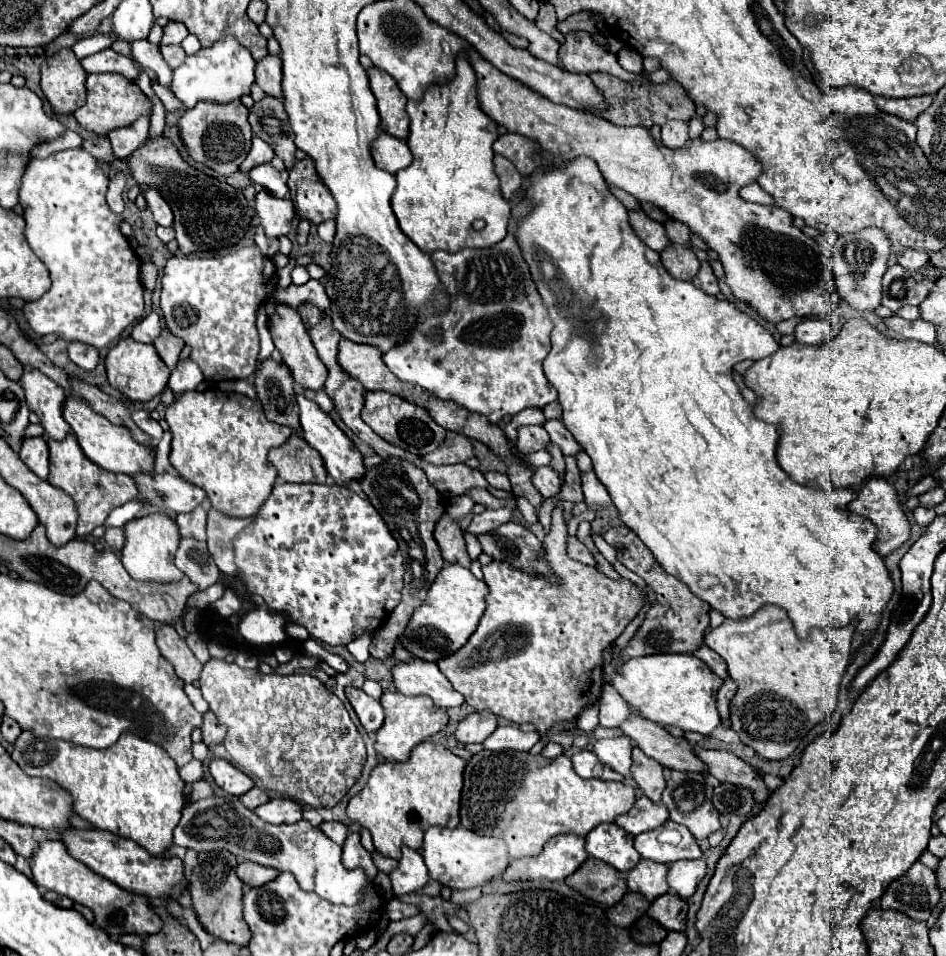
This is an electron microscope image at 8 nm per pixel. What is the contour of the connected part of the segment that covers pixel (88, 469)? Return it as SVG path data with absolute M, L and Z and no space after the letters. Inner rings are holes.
M68 434L66 440L62 442L50 442L50 474L48 474L48 482L64 492L68 492L78 508L78 528L76 534L88 536L96 526L102 526L108 518L108 514L116 508L122 506L130 500L134 500L136 496L136 486L134 480L126 474L110 474L110 470L104 470L100 466L96 466L94 462L90 462L86 458L86 454L82 454L82 448L78 446L76 438L72 434Z

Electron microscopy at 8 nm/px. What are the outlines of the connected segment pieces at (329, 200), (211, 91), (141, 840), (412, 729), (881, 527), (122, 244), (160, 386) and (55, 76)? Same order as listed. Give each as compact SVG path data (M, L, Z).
M312 158L298 160L288 176L288 188L292 194L294 210L300 218L312 224L322 224L336 218L336 202L324 182L318 178Z
M224 36L212 46L200 48L196 54L186 56L184 64L174 70L170 88L186 104L186 108L194 108L202 100L228 104L250 94L250 88L254 84L254 68L256 60L252 58L252 54L244 46L240 46L234 36Z
M22 732L20 738L14 742L12 752L14 762L28 774L28 776L40 776L54 780L60 788L64 788L72 796L74 814L88 820L94 828L108 830L116 836L134 840L138 846L142 846L152 856L162 856L172 846L172 830L180 822L182 808L186 804L184 800L184 782L178 774L176 762L156 744L142 740L136 734L122 734L116 744L96 750L96 748L84 748L68 742L54 742L54 740L40 740L30 732Z
M384 692L380 698L380 704L384 708L386 720L384 720L382 728L376 732L374 748L386 760L406 762L416 744L434 736L436 732L440 732L448 724L446 712L442 708L434 706L430 702L430 698L426 698L426 696L404 696L398 692Z
M870 478L862 490L858 492L858 498L854 502L850 502L850 508L854 510L854 514L860 514L860 516L866 516L870 518L876 526L878 526L878 540L876 540L876 550L886 556L894 550L898 550L910 536L910 522L902 510L902 504L900 504L900 498L898 498L898 492L896 488L884 480L884 478Z
M80 146L74 148L74 150L54 152L54 154L50 154L50 156L44 158L44 160L32 160L32 162L26 166L26 174L22 176L22 186L20 186L20 206L24 208L24 214L22 214L22 216L24 216L24 220L26 220L24 236L26 236L28 244L30 244L30 248L34 250L34 254L46 264L46 268L48 268L50 274L52 274L52 286L50 286L50 290L48 290L40 300L28 302L28 304L24 306L24 314L26 314L26 318L28 318L30 326L32 326L32 330L34 330L36 334L40 334L40 336L46 336L46 334L56 332L56 334L60 334L60 338L66 340L66 342L78 340L78 342L86 342L86 344L90 344L90 346L96 346L96 348L100 350L100 348L108 346L110 342L114 342L114 340L122 334L124 328L136 324L136 322L140 320L142 312L144 312L144 300L142 300L142 294L144 294L144 292L142 292L142 282L140 282L140 260L138 260L138 256L132 252L132 248L128 246L128 238L122 236L122 232L118 230L118 224L120 224L124 218L122 218L120 214L114 214L114 212L108 208L106 198L104 198L106 190L108 190L108 178L106 178L104 172L98 168L98 162L94 160L94 156L90 156L90 154L88 154L84 148L80 148Z
M124 338L114 348L110 348L110 352L106 356L106 372L108 372L110 386L114 386L126 398L136 400L136 402L148 402L154 396L162 394L168 384L168 376L170 376L168 366L162 362L162 358L154 350L154 346L140 344L132 338Z
M60 50L42 64L42 92L54 114L74 114L86 102L86 72L70 50Z

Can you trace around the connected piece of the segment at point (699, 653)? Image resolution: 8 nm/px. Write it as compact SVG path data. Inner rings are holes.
M702 644L702 646L694 652L694 656L700 658L702 662L706 662L706 666L708 666L716 676L720 676L722 680L728 676L728 672L726 672L726 662L724 662L714 650L710 650L706 644Z

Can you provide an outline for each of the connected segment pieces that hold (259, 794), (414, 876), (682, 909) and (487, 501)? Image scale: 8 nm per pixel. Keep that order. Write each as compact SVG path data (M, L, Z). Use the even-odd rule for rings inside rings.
M254 786L254 788L252 788L252 790L248 790L244 796L240 796L240 800L244 802L244 806L246 806L246 808L254 810L254 808L258 808L260 804L266 804L266 802L270 800L270 796L268 796L268 792L266 792L264 788Z
M404 846L398 868L390 872L390 880L396 896L422 890L428 882L428 872L422 854Z
M662 894L650 904L648 910L650 918L658 920L662 926L668 930L686 930L686 914L688 914L688 904L676 894Z
M472 489L467 494L474 498L476 504L484 504L486 508L516 508L516 496L508 500L498 500L487 489Z

